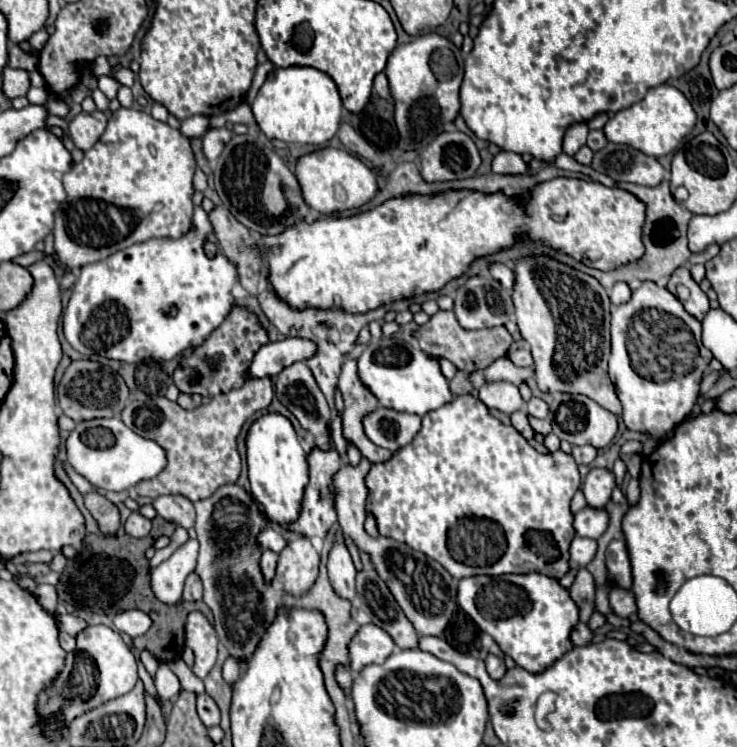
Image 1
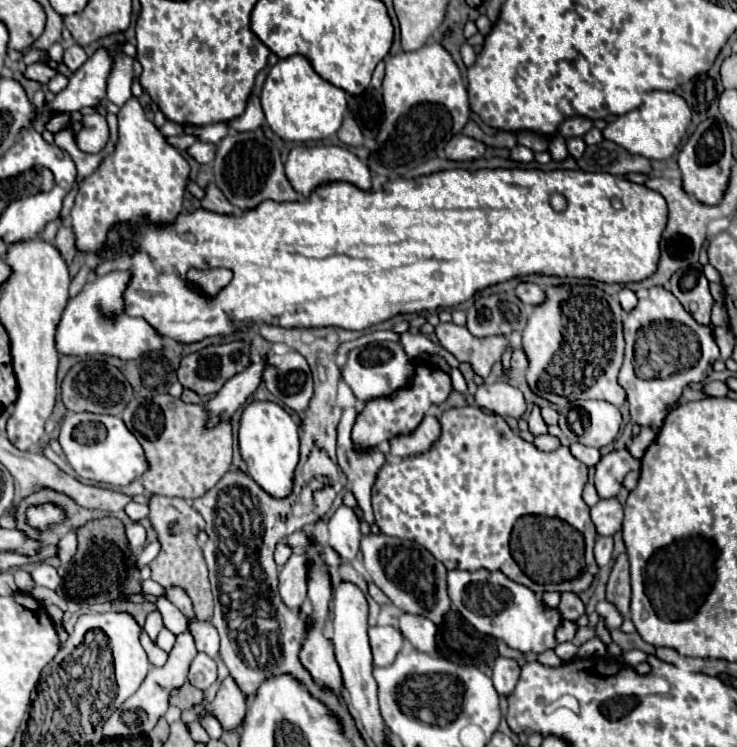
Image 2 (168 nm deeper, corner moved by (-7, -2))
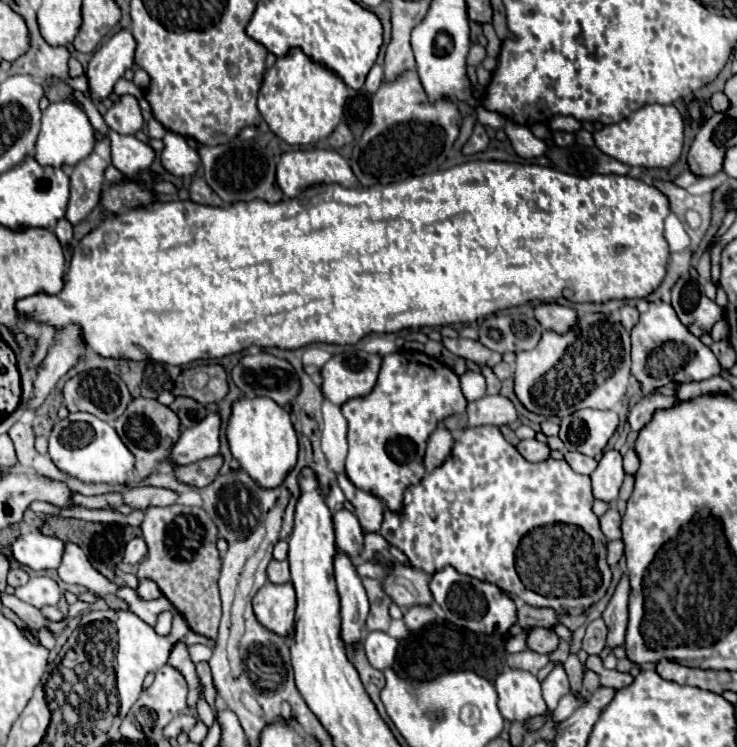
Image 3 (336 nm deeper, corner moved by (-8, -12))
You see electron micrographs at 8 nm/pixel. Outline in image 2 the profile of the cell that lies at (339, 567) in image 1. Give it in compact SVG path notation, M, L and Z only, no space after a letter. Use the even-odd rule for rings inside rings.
M339 506L335 516L329 520L329 546L339 554L343 562L353 562L359 552L359 518L349 506Z

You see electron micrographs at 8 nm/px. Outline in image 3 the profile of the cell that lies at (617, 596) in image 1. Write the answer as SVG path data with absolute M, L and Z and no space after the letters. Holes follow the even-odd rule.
M602 618L590 622L582 640L582 650L586 650L588 654L600 654L602 648L606 646L606 634L608 634L608 628Z

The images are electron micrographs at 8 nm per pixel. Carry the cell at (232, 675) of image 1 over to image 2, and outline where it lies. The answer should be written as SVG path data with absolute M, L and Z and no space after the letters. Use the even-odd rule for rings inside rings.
M227 676L221 682L215 700L211 702L211 712L219 718L223 728L241 728L245 708L247 708L247 696L241 694L237 682L233 682L233 678Z

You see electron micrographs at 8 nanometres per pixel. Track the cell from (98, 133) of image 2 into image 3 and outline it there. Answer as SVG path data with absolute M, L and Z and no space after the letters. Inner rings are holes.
M108 138L96 142L92 154L78 162L70 174L70 202L66 218L72 224L82 222L98 204L104 190L104 170L110 166Z

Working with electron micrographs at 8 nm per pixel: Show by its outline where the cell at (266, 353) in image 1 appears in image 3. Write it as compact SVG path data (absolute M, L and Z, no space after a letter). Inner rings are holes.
M210 412L194 428L182 430L180 438L176 440L170 452L170 464L178 468L216 456L220 446L218 434L220 434L220 416L216 412Z

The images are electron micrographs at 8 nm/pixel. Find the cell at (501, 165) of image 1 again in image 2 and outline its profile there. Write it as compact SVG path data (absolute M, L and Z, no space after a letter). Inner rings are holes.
M515 146L515 148L511 150L511 160L515 160L515 162L523 162L523 164L529 164L529 162L535 160L535 154L533 154L529 148L525 148L525 146Z

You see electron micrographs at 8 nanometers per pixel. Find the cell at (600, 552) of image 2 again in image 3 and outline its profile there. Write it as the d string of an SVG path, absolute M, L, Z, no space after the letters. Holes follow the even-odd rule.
M622 540L608 542L608 564L610 566L616 566L618 560L622 558L622 554L624 554L624 542Z

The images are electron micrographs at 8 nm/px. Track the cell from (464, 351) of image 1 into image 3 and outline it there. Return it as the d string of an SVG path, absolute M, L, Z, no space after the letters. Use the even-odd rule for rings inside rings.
M444 338L442 344L456 356L466 358L470 362L478 362L478 364L486 364L486 366L496 366L502 356L486 346L482 346L476 340L468 340L468 338Z

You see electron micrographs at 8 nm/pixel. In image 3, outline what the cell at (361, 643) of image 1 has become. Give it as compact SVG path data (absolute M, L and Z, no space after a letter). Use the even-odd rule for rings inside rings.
M368 632L364 638L366 658L376 670L384 670L394 664L396 648L398 648L398 640L386 632Z

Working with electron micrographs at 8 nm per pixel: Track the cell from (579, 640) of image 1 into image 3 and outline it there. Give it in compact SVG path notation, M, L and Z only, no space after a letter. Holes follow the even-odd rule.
M530 628L528 630L528 640L526 646L534 652L540 654L550 654L552 650L558 648L558 636L550 628Z

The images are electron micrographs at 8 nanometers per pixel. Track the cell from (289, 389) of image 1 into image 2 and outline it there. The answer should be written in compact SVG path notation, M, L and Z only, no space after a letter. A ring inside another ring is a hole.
M269 352L267 362L269 366L263 374L263 382L269 392L295 412L307 410L313 398L313 378L307 360L297 352L283 356Z

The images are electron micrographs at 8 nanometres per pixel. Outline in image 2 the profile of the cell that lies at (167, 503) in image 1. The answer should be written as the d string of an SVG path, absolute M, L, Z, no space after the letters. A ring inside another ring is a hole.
M153 496L149 502L151 514L149 520L159 536L161 552L151 562L151 578L159 582L163 588L167 586L183 586L193 600L195 616L199 620L211 620L213 616L213 596L207 578L207 566L197 544L197 532L205 528L205 520L201 514L191 506L191 502L183 498L169 498L169 496Z

